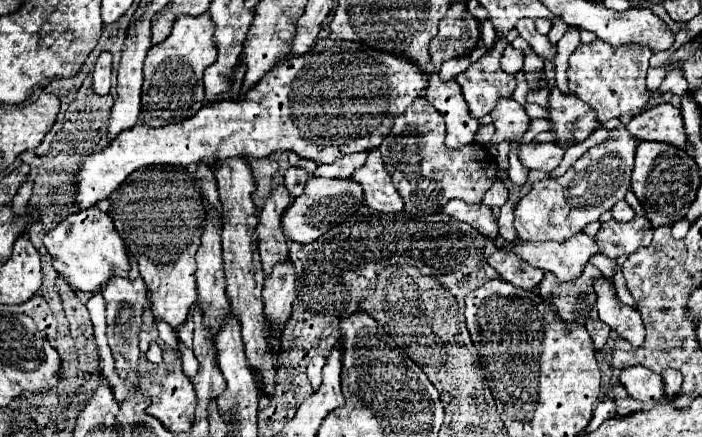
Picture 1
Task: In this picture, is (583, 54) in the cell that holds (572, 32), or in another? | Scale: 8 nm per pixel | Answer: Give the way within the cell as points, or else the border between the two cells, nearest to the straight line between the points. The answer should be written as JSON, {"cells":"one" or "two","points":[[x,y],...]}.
{"cells":"two","points":[[571,92],[567,73],[569,59],[570,55],[574,53],[574,49],[581,43]]}

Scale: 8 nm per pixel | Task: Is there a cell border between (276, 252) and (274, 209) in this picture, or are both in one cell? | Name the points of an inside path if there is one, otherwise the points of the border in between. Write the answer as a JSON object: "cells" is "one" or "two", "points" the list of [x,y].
{"cells":"one","points":[[271,229]]}

